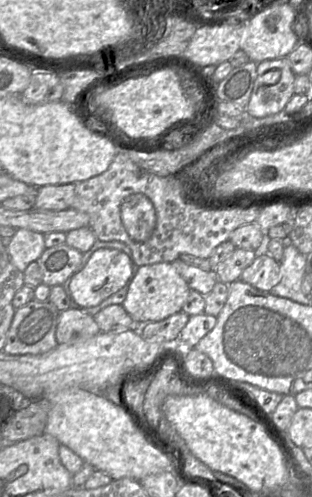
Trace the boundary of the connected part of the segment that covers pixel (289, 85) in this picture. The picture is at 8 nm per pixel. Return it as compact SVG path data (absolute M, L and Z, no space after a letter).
M288 58L257 63L257 78L246 106L247 113L254 117L265 117L284 110L295 94L295 76Z

